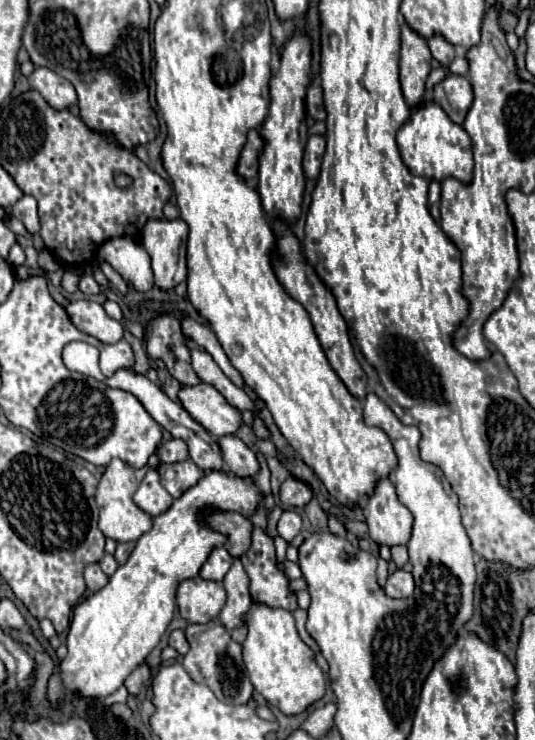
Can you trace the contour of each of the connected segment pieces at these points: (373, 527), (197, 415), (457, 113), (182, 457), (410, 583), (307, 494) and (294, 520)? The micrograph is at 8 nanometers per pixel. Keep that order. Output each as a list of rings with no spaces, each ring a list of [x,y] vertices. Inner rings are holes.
[[[384,477],[376,481],[372,497],[364,509],[366,523],[370,527],[370,537],[376,543],[406,545],[412,531],[412,513],[398,501],[394,483]]]
[[[208,383],[182,387],[178,399],[182,407],[214,437],[234,435],[242,423],[242,415]]]
[[[450,73],[448,77],[444,77],[444,81],[434,85],[434,101],[440,103],[440,107],[444,107],[444,111],[454,123],[464,121],[472,105],[472,99],[474,97],[472,97],[470,81],[462,75]]]
[[[180,439],[164,441],[156,453],[158,453],[160,463],[178,463],[178,461],[186,461],[188,459],[188,447]]]
[[[398,569],[398,571],[394,571],[394,573],[388,575],[384,591],[390,597],[408,597],[414,591],[414,579],[412,579],[410,573]]]
[[[294,477],[286,479],[280,487],[280,501],[286,507],[300,507],[302,509],[310,499],[312,499],[312,489]]]
[[[284,511],[282,517],[280,517],[280,521],[278,521],[278,527],[276,527],[276,529],[278,529],[278,535],[280,535],[286,543],[290,543],[290,541],[298,535],[300,527],[302,527],[300,517],[298,517],[294,511]]]

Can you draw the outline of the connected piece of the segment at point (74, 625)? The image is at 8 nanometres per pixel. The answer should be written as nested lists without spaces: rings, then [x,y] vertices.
[[[210,471],[204,475],[204,479],[200,479],[200,483],[196,483],[196,487],[190,487],[180,499],[176,499],[166,513],[158,515],[154,519],[154,527],[138,539],[132,555],[128,557],[128,561],[124,565],[120,565],[116,569],[116,573],[110,577],[108,585],[74,607],[68,641],[66,641],[68,655],[60,663],[60,673],[50,677],[48,699],[56,705],[60,701],[60,695],[64,689],[78,691],[82,697],[106,697],[106,695],[114,693],[124,683],[128,673],[150,655],[150,651],[158,645],[160,637],[164,635],[164,631],[174,615],[174,609],[176,609],[178,585],[186,579],[196,577],[200,567],[208,559],[210,551],[214,547],[222,547],[226,541],[224,535],[210,531],[204,525],[202,509],[214,507],[220,511],[238,511],[238,513],[250,515],[256,511],[258,503],[260,503],[260,491],[252,479],[240,479],[240,477],[224,473],[224,471]]]

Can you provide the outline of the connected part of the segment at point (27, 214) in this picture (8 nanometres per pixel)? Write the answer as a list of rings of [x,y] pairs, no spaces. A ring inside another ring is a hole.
[[[24,195],[20,201],[16,201],[10,209],[8,209],[18,221],[24,223],[24,227],[30,233],[36,233],[40,229],[38,225],[38,213],[36,213],[36,199],[30,195]]]

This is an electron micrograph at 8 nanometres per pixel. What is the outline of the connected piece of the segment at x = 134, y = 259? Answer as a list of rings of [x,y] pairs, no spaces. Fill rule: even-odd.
[[[112,237],[100,245],[98,257],[100,261],[108,261],[134,289],[146,293],[154,287],[152,261],[138,237]]]

